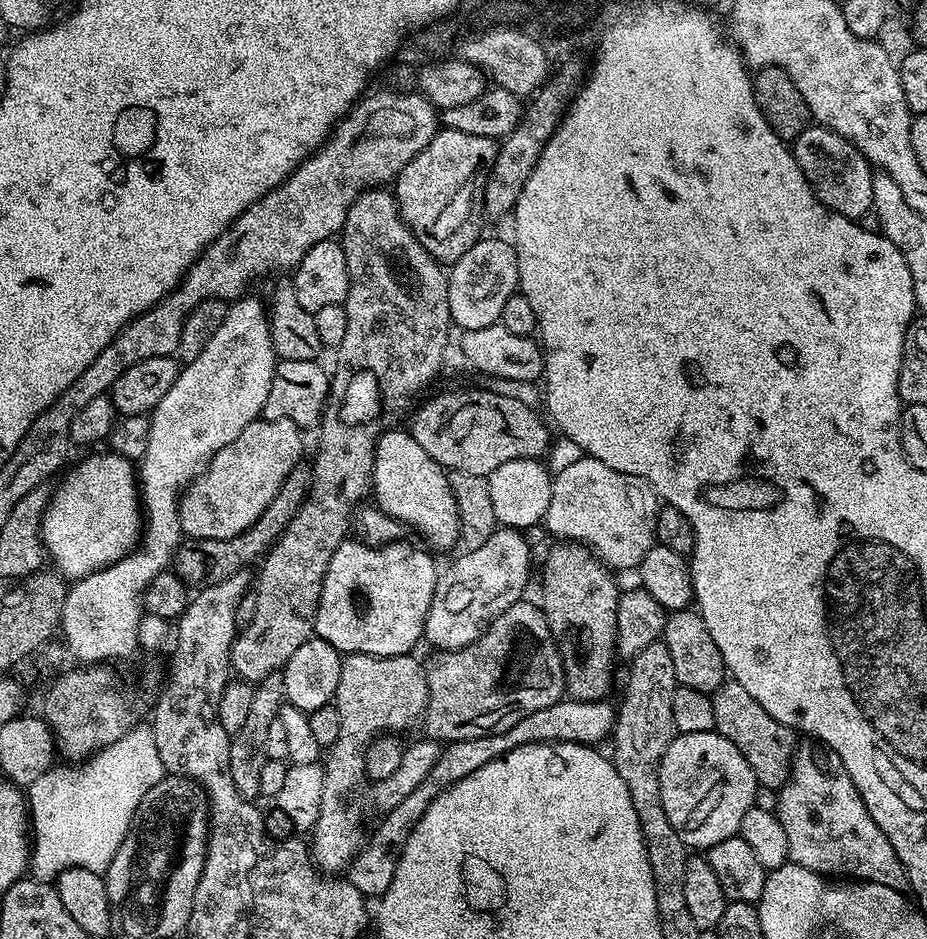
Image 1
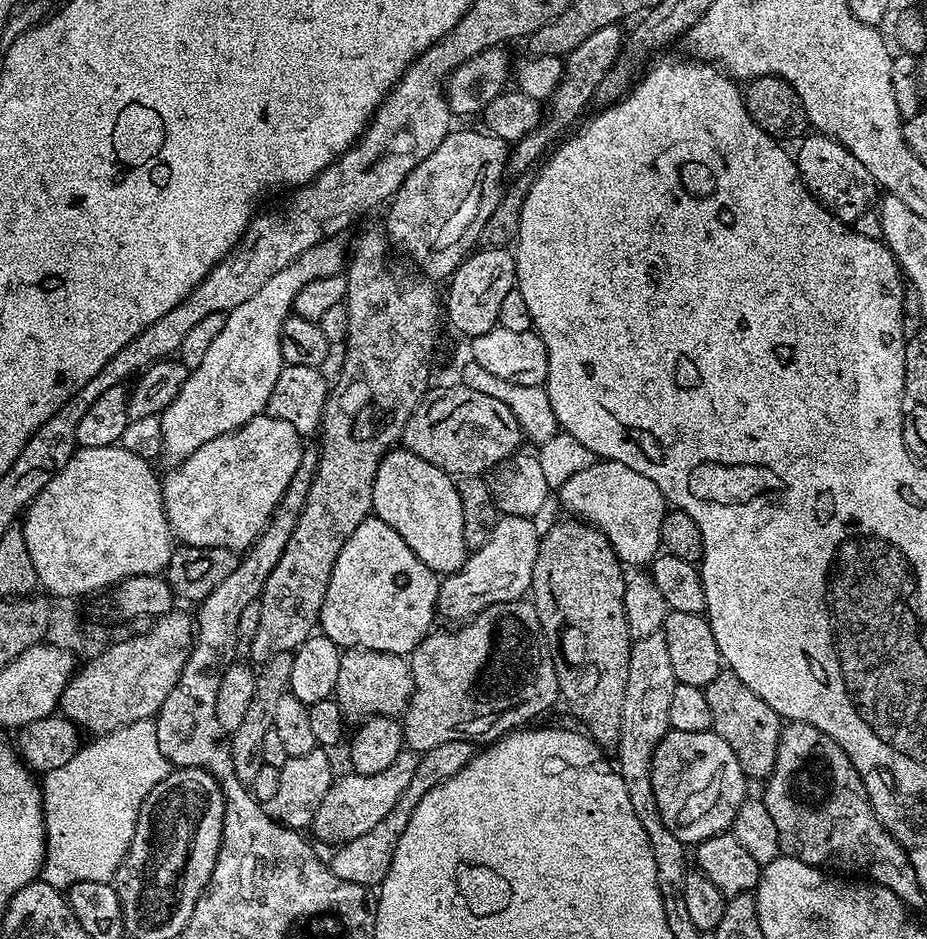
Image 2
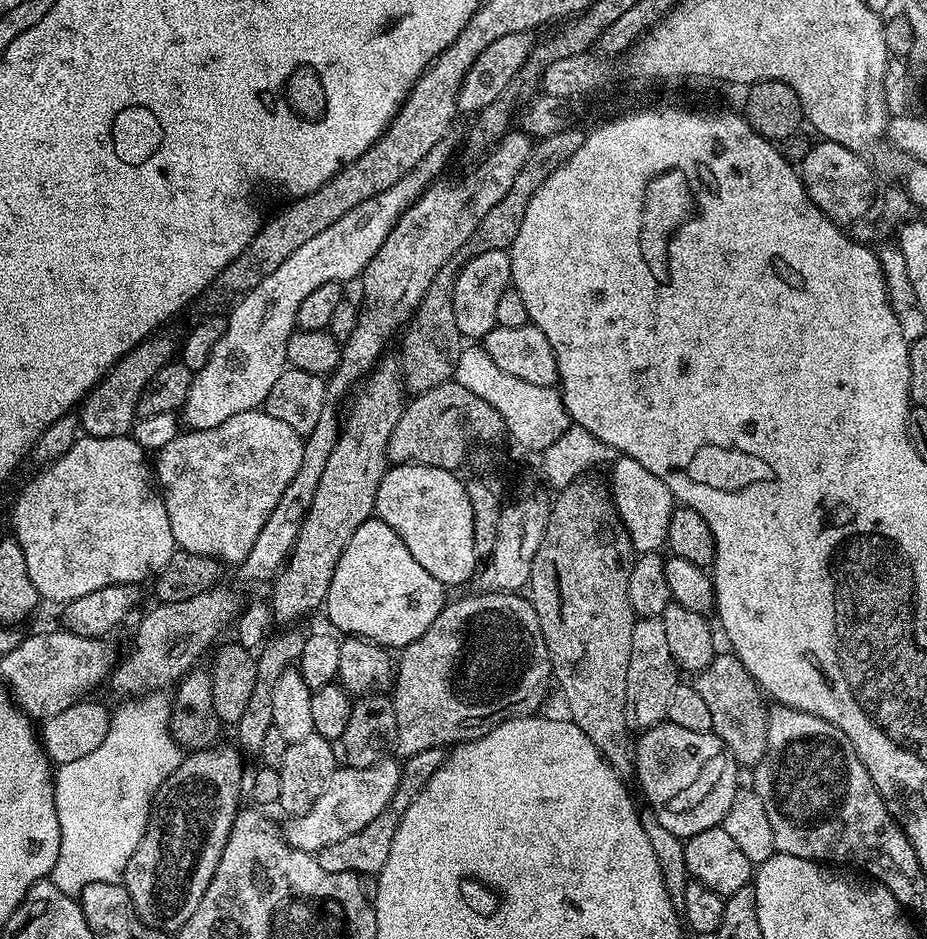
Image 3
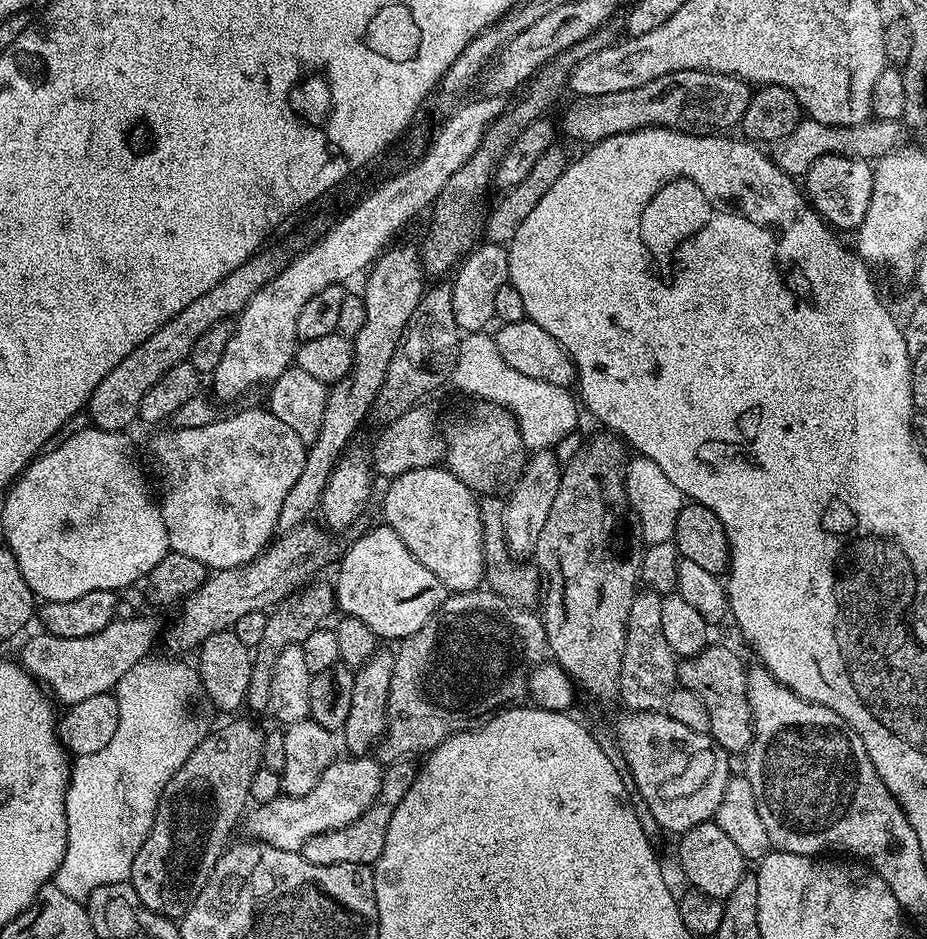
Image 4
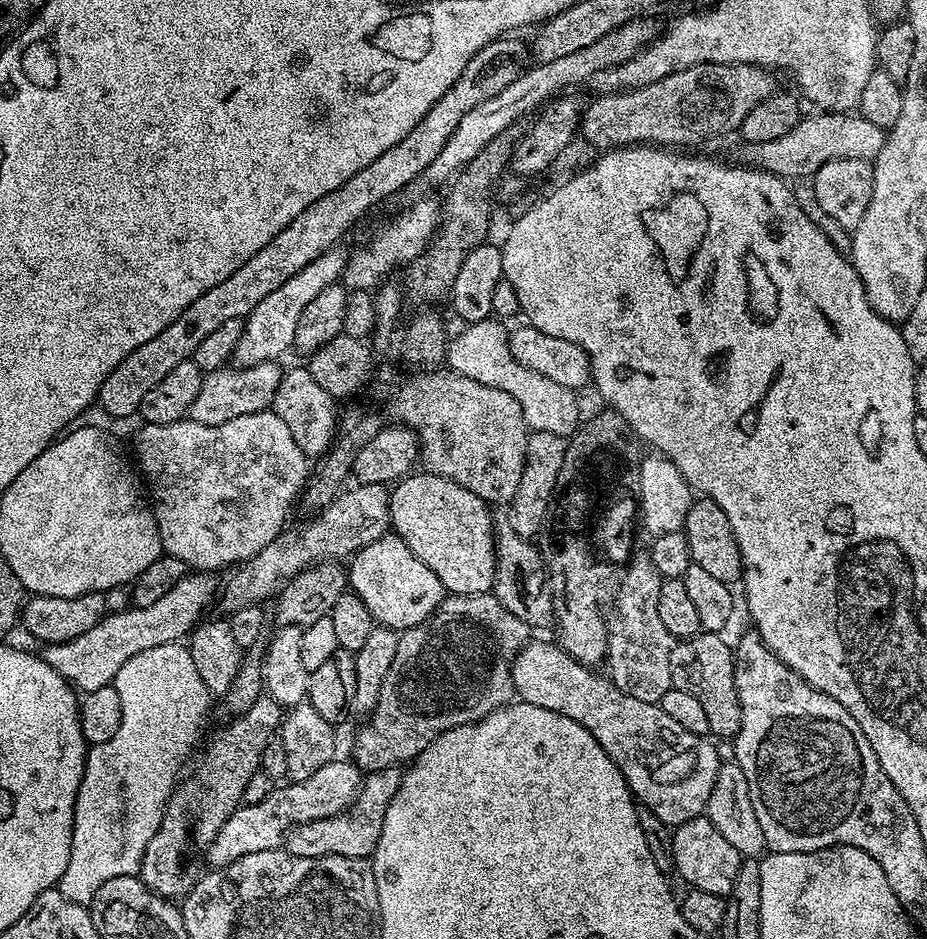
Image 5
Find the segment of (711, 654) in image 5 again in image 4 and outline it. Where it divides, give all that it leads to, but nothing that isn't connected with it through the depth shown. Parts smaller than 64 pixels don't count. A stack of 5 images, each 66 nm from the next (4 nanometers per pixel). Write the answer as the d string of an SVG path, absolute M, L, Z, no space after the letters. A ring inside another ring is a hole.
M713 643L697 656L681 659L678 664L679 687L702 698L706 714L710 714L708 732L713 740L729 754L743 754L752 744L752 711L748 701L748 668L736 652Z

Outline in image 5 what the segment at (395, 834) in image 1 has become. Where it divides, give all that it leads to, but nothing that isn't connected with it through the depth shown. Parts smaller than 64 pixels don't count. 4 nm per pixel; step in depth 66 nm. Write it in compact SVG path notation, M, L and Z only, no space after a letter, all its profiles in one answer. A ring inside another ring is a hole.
M399 767L367 773L366 779L350 807L344 812L339 812L337 816L306 822L292 829L286 837L286 851L291 856L301 856L302 858L318 858L319 856L371 857L378 846L378 838L382 838L382 822L386 822L386 806L390 806L390 798L394 798L394 794L398 794L401 775L402 772Z

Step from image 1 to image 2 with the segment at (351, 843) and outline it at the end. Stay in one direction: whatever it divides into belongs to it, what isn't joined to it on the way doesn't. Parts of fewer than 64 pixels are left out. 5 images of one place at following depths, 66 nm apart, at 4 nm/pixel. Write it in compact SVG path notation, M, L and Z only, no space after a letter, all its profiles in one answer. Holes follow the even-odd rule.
M346 648L341 651L334 699L345 721L363 722L371 716L399 717L408 707L413 690L412 666L405 657L365 648Z

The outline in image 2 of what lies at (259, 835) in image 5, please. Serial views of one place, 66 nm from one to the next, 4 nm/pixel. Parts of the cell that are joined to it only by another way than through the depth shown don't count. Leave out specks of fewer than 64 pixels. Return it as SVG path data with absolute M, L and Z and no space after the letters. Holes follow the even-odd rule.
M405 750L398 754L398 758L394 758L394 766L386 766L382 774L347 774L348 776L342 777L341 780L339 777L330 786L326 798L322 798L316 817L312 819L310 832L318 839L332 844L331 846L339 846L374 830L374 826L378 826L378 822L382 822L382 818L386 818L386 814L394 810L398 798L402 798L403 792L406 791L406 786L410 786L414 779L414 770L418 770L419 761L420 756L417 753Z

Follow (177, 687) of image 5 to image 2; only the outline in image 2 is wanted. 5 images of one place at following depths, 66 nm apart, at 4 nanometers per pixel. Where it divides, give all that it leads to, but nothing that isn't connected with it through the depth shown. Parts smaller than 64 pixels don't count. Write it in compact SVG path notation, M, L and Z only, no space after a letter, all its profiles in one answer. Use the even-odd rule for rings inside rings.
M138 720L133 724L127 724L125 728L119 728L106 736L96 736L93 744L86 748L86 756L88 752L88 764L80 764L81 762L73 762L66 766L58 766L58 770L50 770L43 773L42 791L44 793L44 836L48 839L46 846L46 854L44 855L44 867L42 869L42 879L50 886L67 890L78 882L102 882L109 883L115 877L118 866L122 862L122 858L128 852L130 842L134 838L134 830L136 829L136 819L140 813L142 802L146 798L146 794L150 794L150 790L154 790L154 786L158 786L158 782L162 782L162 778L166 778L170 771L170 762L162 754L162 750L158 750L158 734L156 733L156 725L152 720Z

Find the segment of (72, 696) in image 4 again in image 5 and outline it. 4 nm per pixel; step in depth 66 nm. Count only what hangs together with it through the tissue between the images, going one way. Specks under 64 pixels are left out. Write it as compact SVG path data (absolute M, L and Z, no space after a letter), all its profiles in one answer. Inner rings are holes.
M193 571L191 574L185 574L178 582L178 586L174 586L174 590L169 590L163 598L158 598L158 602L152 603L151 606L142 606L141 608L129 606L124 612L105 615L104 619L99 620L94 626L94 630L86 630L86 634L78 634L78 638L67 640L65 644L43 645L43 660L50 666L54 666L54 670L58 670L58 674L62 674L62 678L66 678L77 693L87 694L99 688L107 688L115 681L118 670L122 670L122 666L126 666L126 662L130 662L130 658L134 658L134 654L138 654L142 650L150 650L154 646L184 640L192 629L201 623L208 603L211 600L213 603L217 599L218 580L216 584L216 579L217 577L211 572Z

